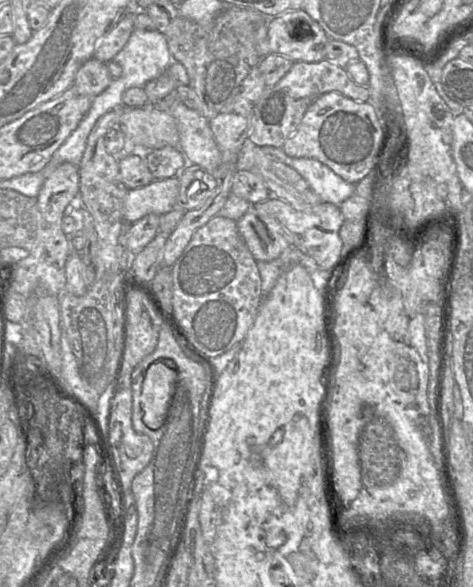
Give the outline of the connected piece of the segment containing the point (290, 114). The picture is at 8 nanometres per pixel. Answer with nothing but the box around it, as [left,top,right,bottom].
[248,59,370,148]

